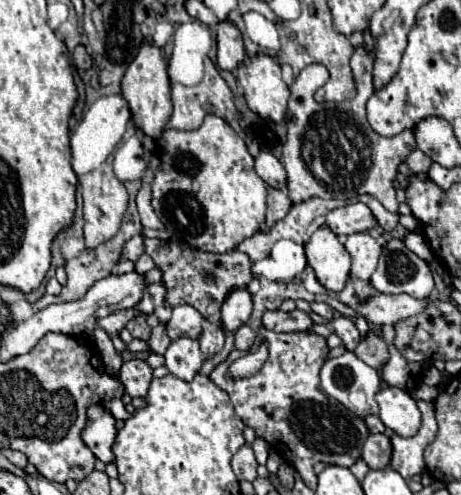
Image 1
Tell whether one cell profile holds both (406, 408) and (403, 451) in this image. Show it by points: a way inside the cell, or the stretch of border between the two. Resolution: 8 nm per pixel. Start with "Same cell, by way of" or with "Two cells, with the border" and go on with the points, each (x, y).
Two cells, with the border (394, 433), (397, 433), (402, 437), (413, 437), (418, 432), (419, 426), (421, 425), (421, 411), (420, 409), (418, 409), (417, 402)

